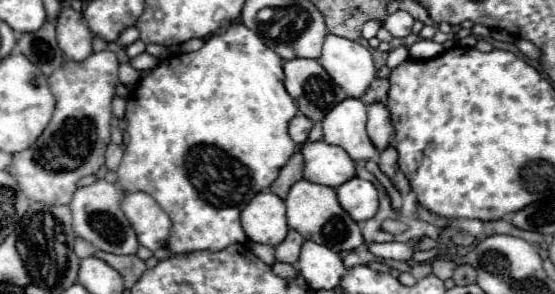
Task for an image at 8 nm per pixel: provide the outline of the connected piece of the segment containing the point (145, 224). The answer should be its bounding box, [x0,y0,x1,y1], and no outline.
[120,191,170,251]

